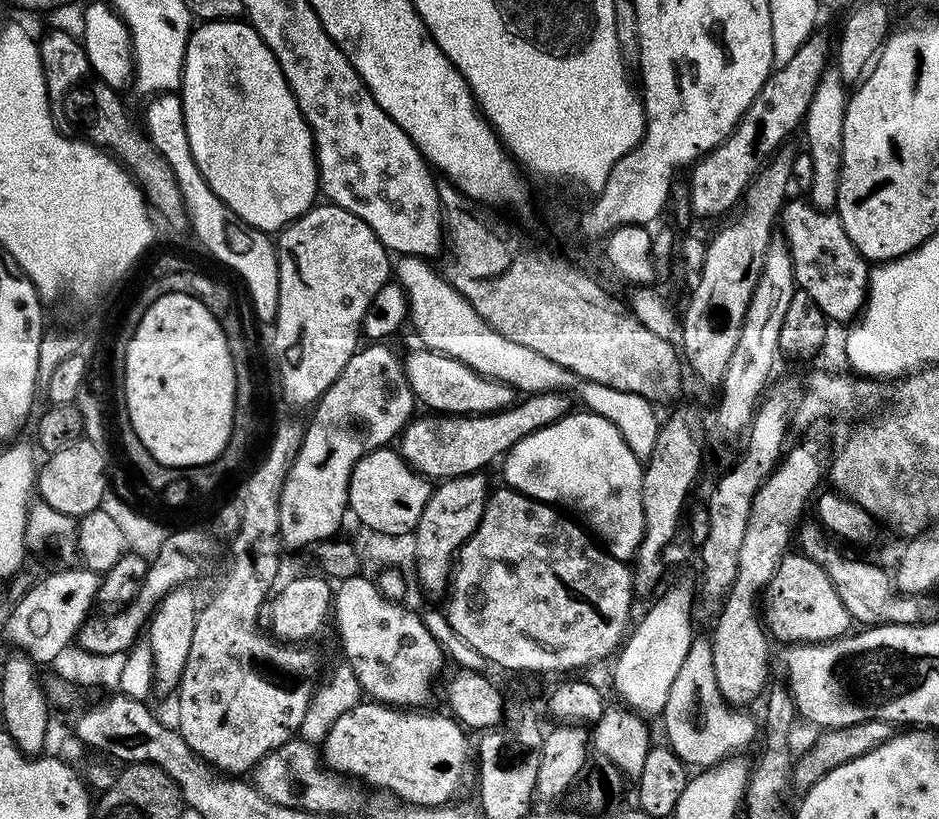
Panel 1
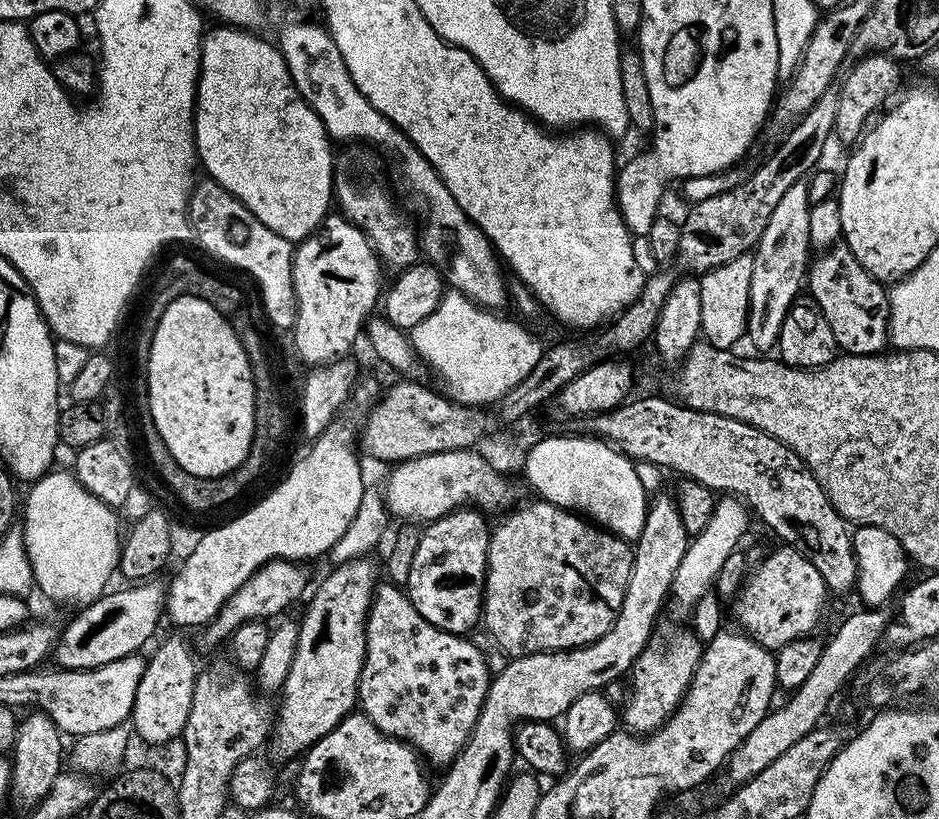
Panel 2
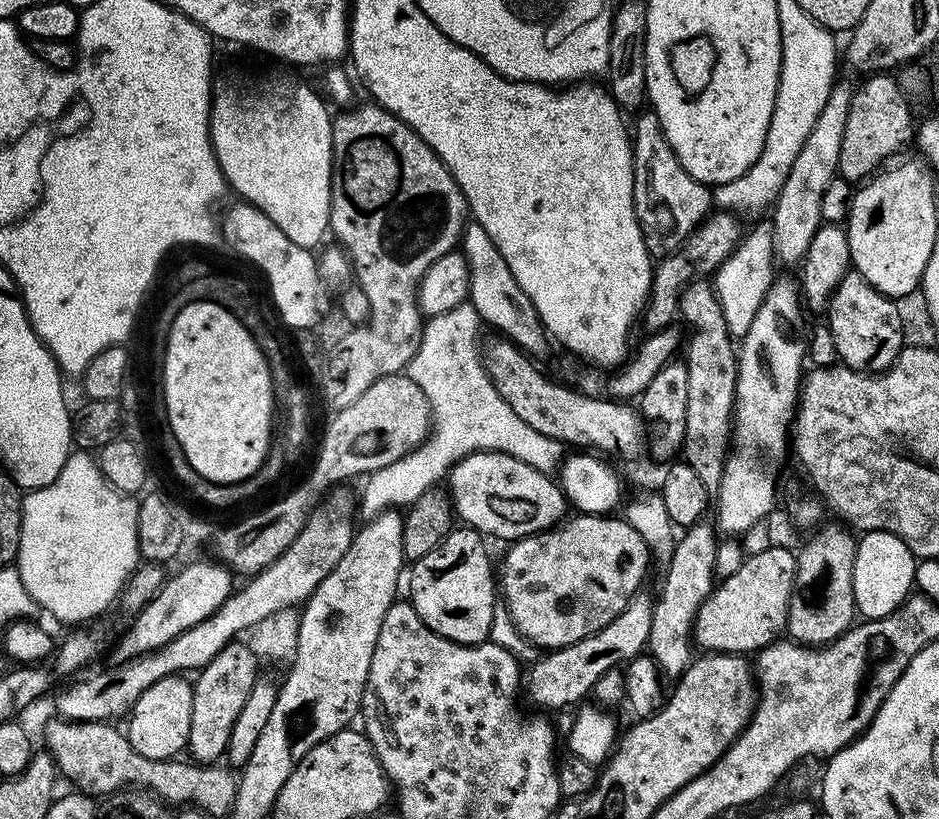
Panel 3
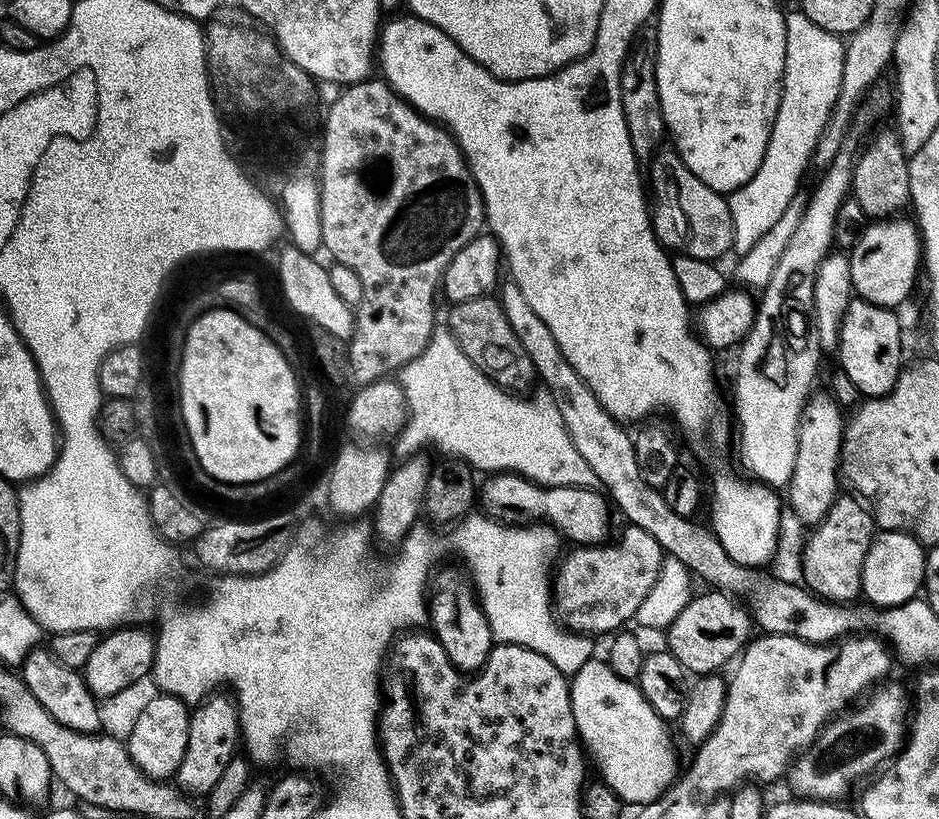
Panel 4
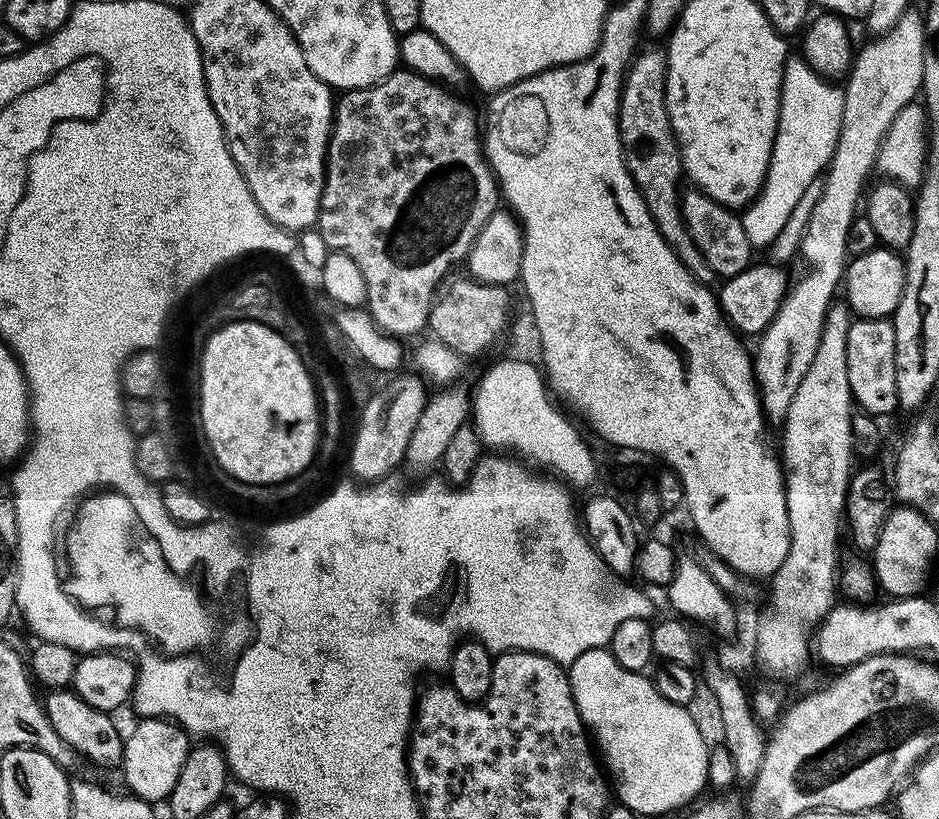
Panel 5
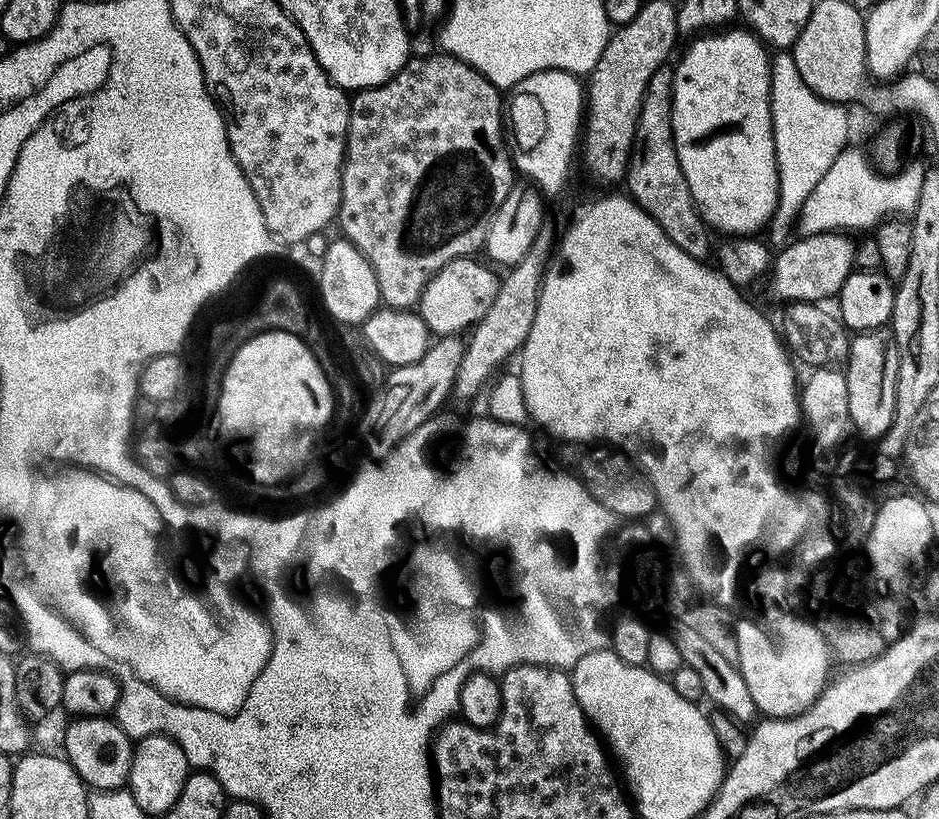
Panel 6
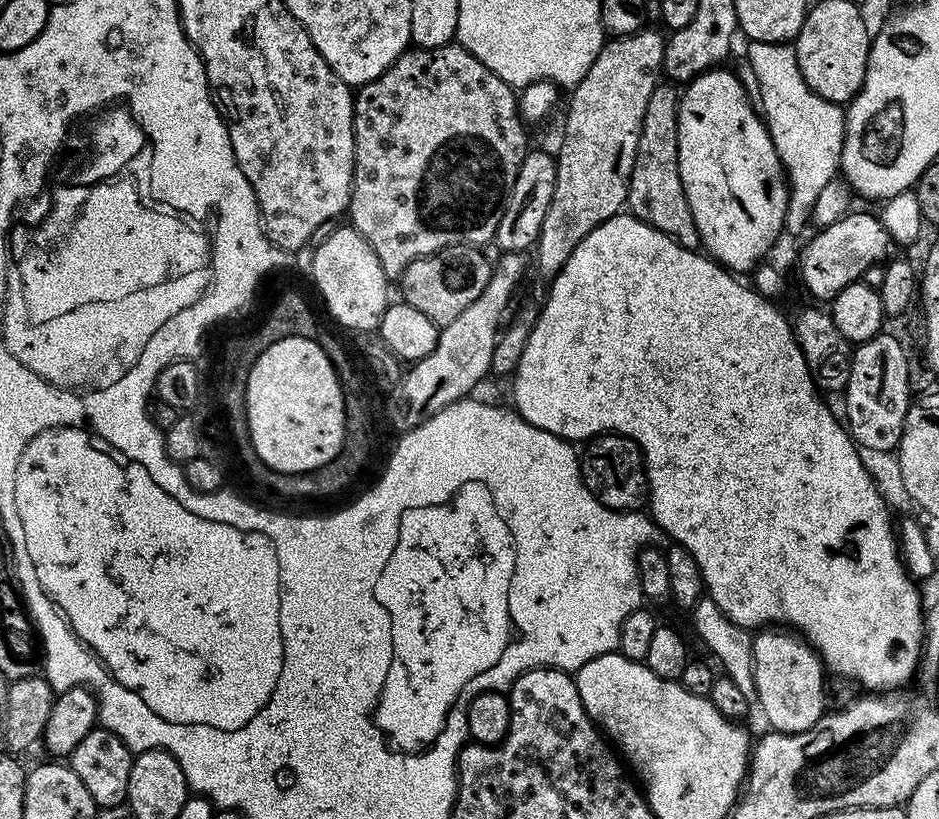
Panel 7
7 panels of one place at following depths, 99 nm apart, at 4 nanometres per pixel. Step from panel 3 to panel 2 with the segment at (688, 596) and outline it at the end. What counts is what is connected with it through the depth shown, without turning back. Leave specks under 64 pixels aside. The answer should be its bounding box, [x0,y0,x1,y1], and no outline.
[622,626,703,735]

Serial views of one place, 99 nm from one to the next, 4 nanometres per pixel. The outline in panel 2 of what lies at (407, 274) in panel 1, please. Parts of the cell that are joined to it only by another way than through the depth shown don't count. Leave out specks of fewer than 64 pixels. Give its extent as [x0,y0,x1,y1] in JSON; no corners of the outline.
[410,290,542,406]

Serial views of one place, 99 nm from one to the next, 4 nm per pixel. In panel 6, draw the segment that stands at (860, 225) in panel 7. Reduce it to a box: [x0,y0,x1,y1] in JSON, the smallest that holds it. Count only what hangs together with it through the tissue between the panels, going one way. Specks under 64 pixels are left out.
[770,230,857,302]

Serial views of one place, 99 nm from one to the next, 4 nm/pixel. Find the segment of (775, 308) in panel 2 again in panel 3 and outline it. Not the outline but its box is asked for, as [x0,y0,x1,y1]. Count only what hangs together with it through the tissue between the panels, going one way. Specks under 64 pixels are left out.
[771,82,853,265]

